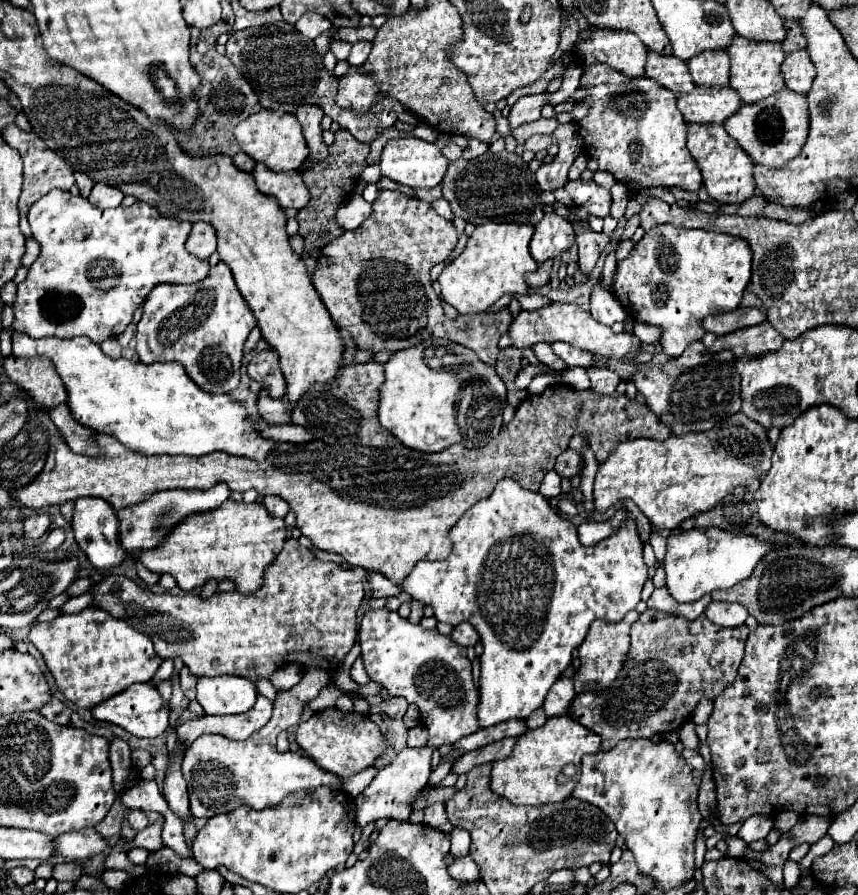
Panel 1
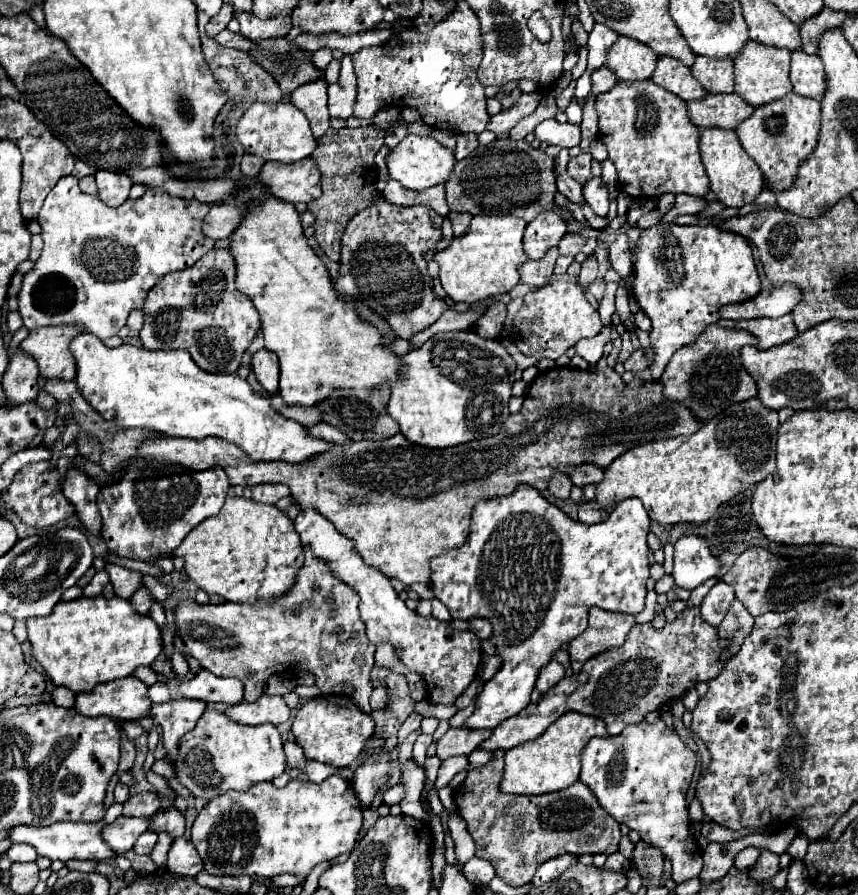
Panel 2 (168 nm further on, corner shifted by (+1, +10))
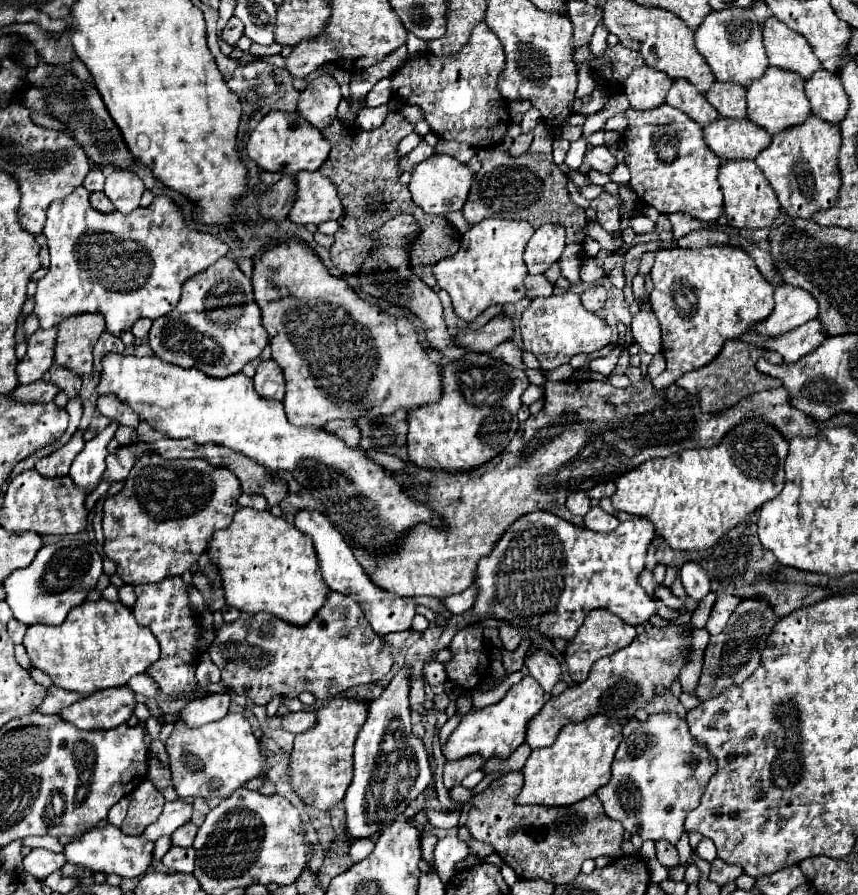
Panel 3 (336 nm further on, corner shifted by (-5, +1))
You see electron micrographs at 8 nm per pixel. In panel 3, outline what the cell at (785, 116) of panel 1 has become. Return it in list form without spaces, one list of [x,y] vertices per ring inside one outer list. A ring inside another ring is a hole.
[[[810,114],[806,122],[774,134],[754,162],[772,184],[782,210],[792,218],[810,218],[818,208],[828,208],[838,198],[838,148],[838,126]]]

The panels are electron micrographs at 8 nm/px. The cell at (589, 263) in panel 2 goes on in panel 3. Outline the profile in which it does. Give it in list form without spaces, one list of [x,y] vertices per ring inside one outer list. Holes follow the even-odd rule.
[[[590,286],[588,290],[582,292],[580,298],[582,298],[582,304],[584,304],[586,310],[596,312],[596,310],[600,310],[600,308],[604,306],[604,302],[606,302],[606,288],[604,288],[604,286]]]

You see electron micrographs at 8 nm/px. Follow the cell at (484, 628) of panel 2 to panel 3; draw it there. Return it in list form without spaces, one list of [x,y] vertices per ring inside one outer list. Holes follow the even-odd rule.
[[[504,622],[504,624],[500,626],[500,640],[502,640],[504,648],[508,648],[508,650],[512,652],[512,650],[518,648],[518,644],[520,644],[520,640],[522,640],[522,634],[520,634],[518,628],[514,628],[512,624]]]

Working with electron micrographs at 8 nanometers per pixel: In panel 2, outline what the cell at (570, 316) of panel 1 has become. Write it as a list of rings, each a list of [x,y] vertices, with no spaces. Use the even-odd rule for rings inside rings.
[[[554,281],[524,295],[524,305],[512,321],[512,341],[524,355],[538,359],[558,359],[578,339],[596,337],[602,331],[598,311],[574,281]]]

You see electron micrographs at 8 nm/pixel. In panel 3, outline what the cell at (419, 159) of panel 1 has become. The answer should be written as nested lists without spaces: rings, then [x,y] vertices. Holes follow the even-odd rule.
[[[432,154],[430,158],[416,164],[412,178],[408,182],[408,190],[412,194],[412,200],[416,206],[420,206],[426,214],[438,214],[444,216],[452,210],[460,210],[466,202],[470,184],[472,184],[472,172],[466,164],[458,162],[456,158],[448,154]]]

